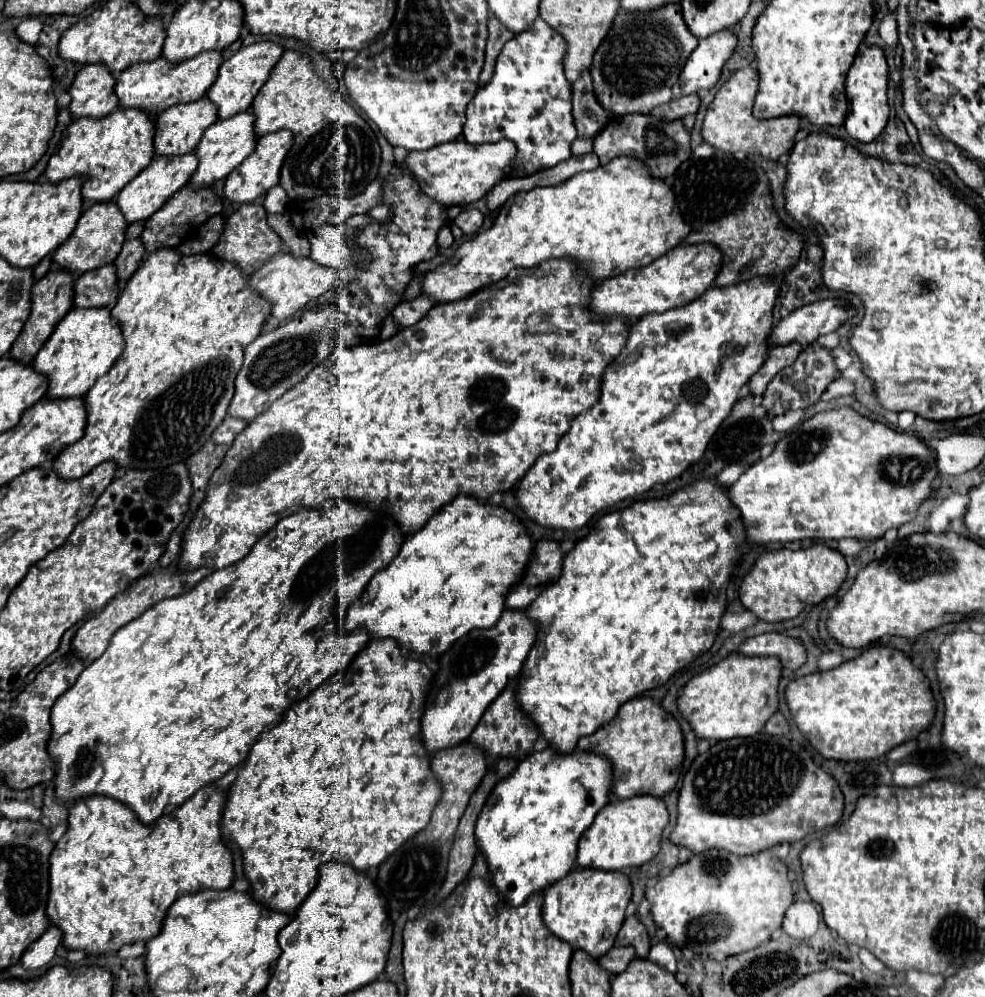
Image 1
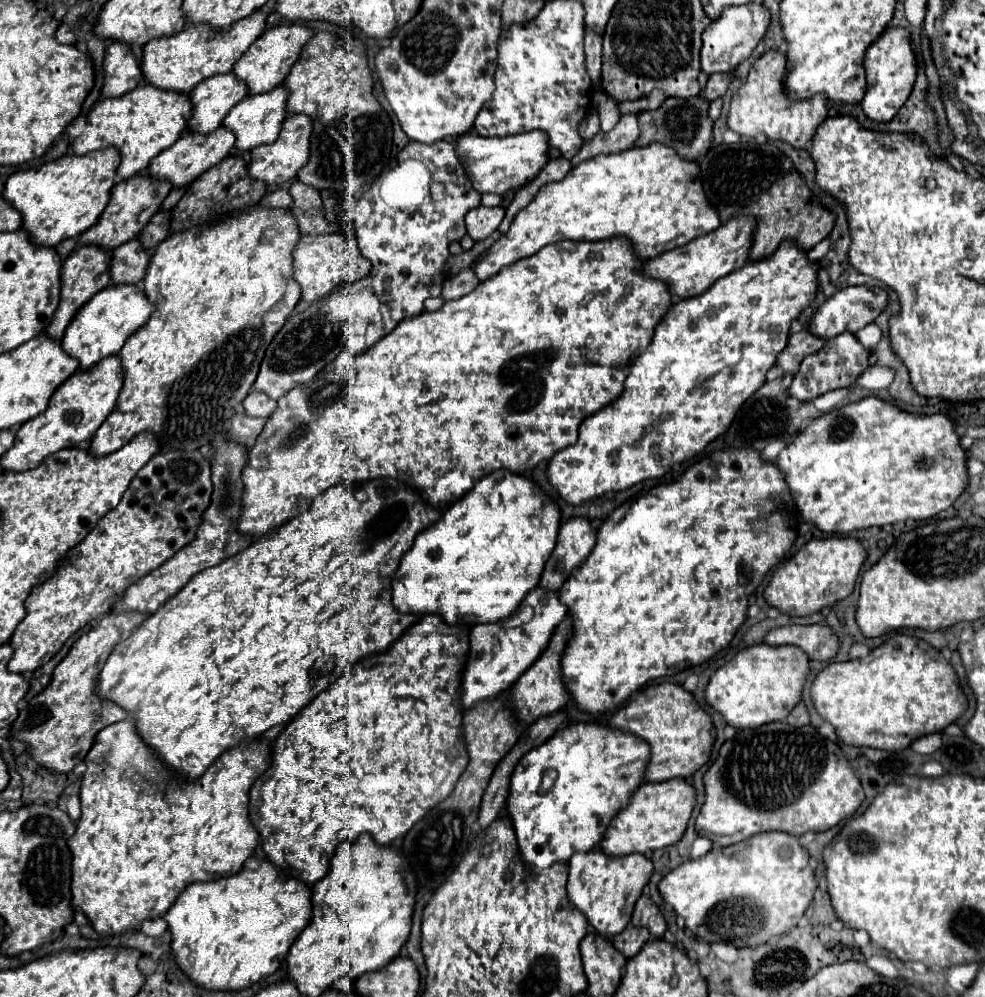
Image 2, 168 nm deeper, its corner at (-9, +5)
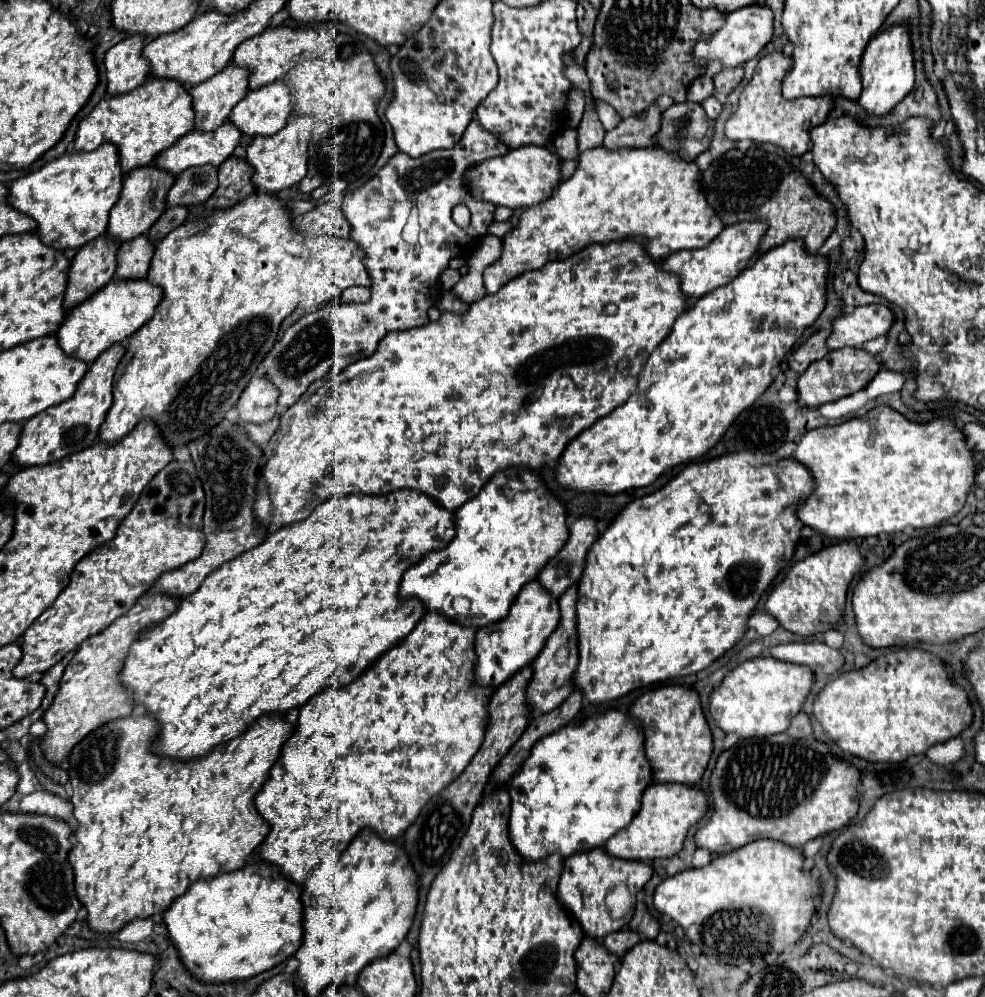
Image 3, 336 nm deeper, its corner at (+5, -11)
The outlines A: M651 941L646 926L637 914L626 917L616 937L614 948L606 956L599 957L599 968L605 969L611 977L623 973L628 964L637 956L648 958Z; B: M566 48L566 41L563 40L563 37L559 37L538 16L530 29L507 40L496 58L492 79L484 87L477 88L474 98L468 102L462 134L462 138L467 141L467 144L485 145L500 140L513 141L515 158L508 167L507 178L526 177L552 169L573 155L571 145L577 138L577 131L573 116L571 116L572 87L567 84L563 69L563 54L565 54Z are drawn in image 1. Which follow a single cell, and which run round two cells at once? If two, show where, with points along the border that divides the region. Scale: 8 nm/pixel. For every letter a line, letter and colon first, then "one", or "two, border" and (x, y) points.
A: two, border (615, 946), (629, 945), (634, 950), (635, 955)
B: one

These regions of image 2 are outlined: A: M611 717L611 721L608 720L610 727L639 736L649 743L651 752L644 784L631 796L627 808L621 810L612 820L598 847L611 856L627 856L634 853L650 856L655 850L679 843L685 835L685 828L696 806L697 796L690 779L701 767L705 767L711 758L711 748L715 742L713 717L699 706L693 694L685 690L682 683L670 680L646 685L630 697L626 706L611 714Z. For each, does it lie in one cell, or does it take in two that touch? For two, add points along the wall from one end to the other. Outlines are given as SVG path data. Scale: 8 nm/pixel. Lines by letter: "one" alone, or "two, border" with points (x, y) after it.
A: two, border (689, 780), (678, 776), (670, 777), (664, 781), (644, 782)

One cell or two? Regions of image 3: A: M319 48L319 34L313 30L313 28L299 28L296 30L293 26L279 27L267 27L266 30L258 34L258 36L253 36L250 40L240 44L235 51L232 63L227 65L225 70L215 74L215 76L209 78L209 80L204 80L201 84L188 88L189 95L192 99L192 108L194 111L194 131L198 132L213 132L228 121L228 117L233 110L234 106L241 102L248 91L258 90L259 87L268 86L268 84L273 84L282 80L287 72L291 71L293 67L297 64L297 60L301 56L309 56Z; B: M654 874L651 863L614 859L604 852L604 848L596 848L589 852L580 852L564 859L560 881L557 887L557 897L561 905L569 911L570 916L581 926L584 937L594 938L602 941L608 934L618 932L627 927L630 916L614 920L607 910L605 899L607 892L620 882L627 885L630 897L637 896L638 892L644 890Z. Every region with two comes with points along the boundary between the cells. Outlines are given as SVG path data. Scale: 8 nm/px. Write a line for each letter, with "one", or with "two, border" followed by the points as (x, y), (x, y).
A: two, border (232, 63), (247, 72), (246, 80), (249, 90)
B: one

